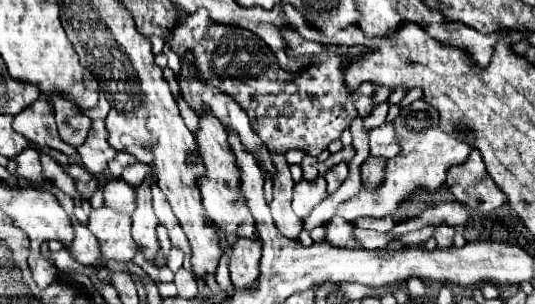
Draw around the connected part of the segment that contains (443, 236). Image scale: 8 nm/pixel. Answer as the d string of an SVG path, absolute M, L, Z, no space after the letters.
M439 226L437 228L437 234L435 234L435 238L437 238L437 248L439 250L445 250L445 248L449 248L449 246L453 246L453 228L451 226Z

